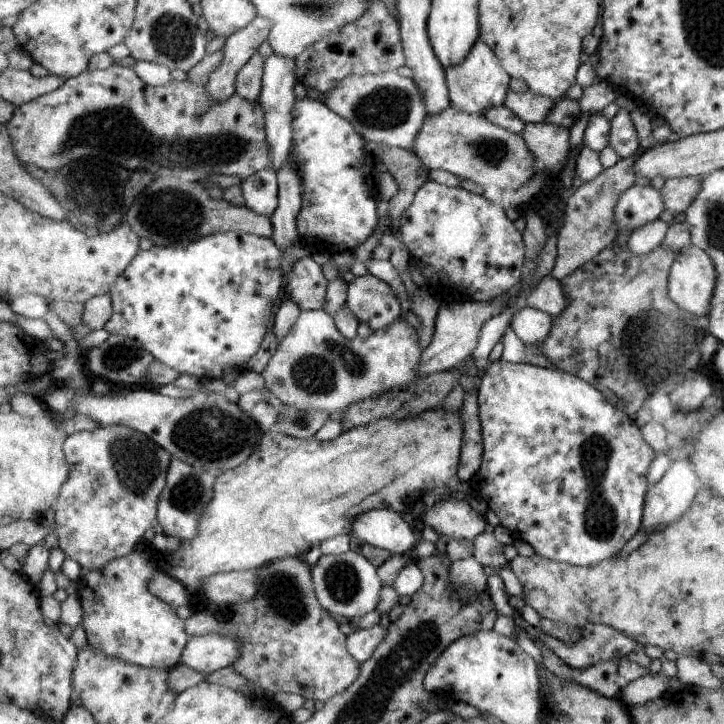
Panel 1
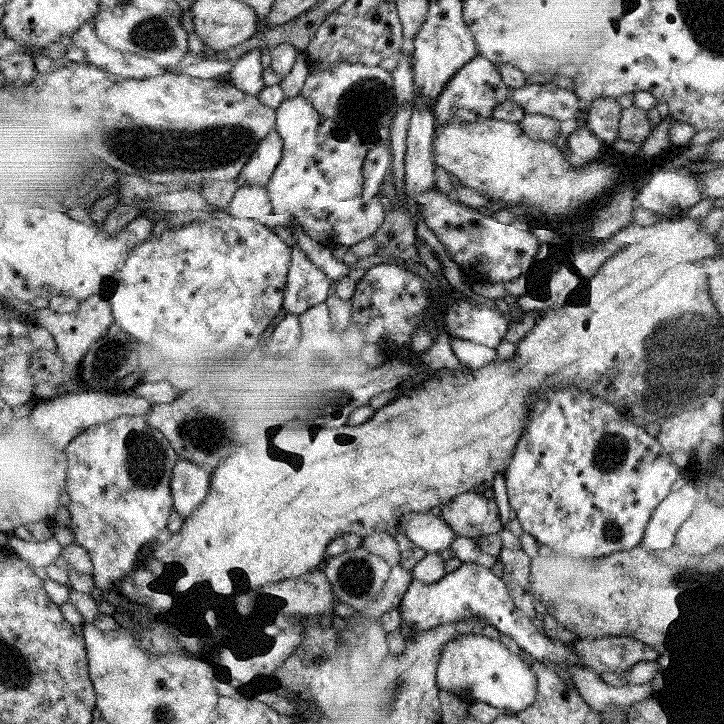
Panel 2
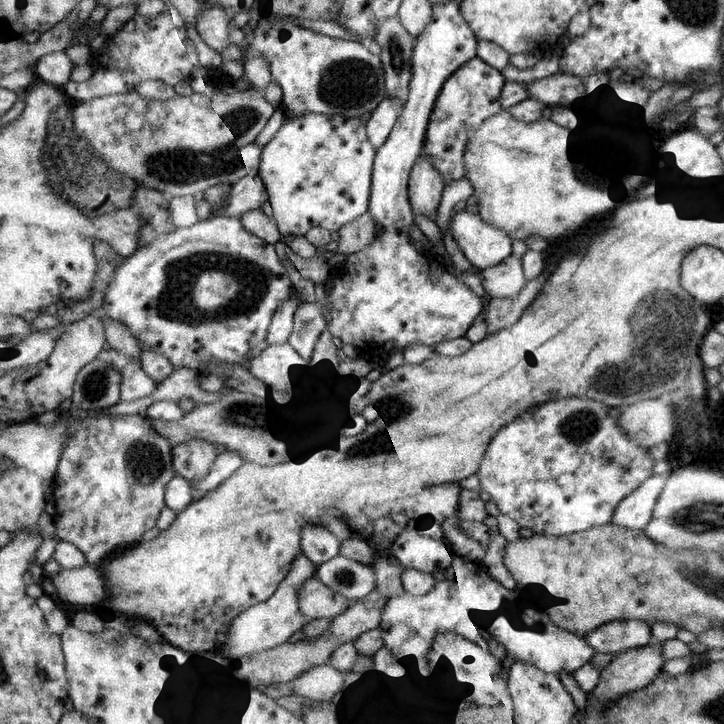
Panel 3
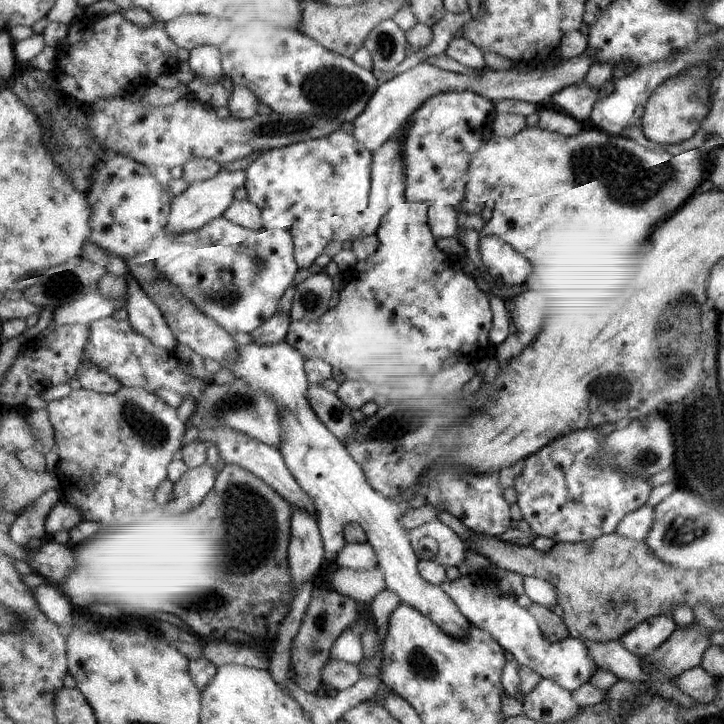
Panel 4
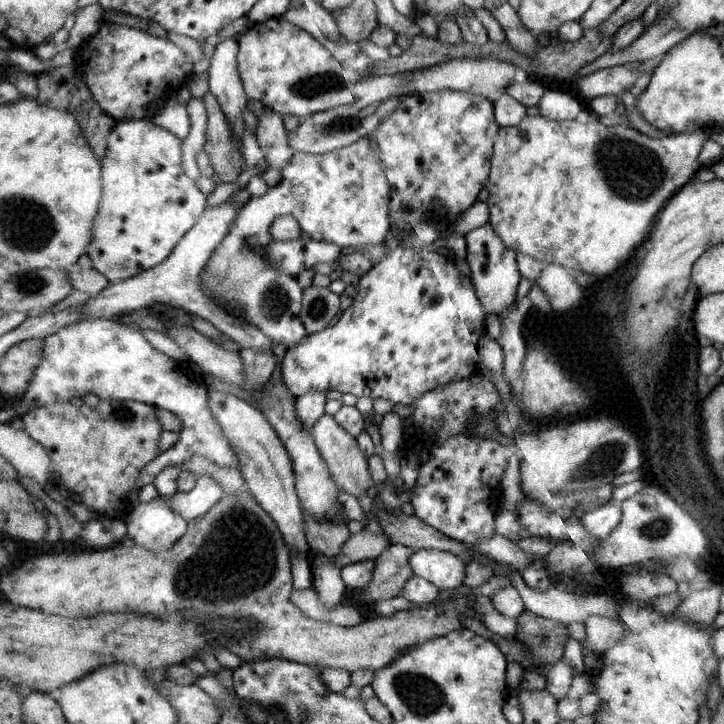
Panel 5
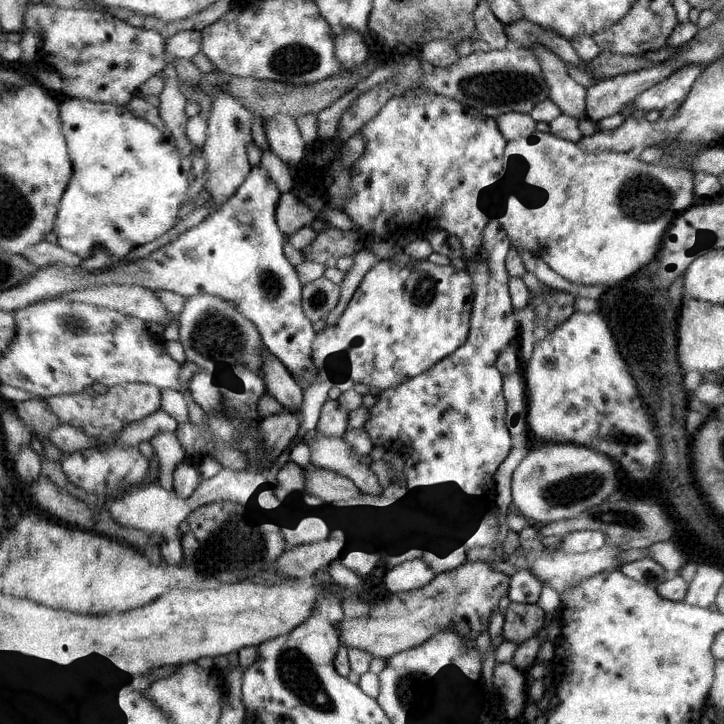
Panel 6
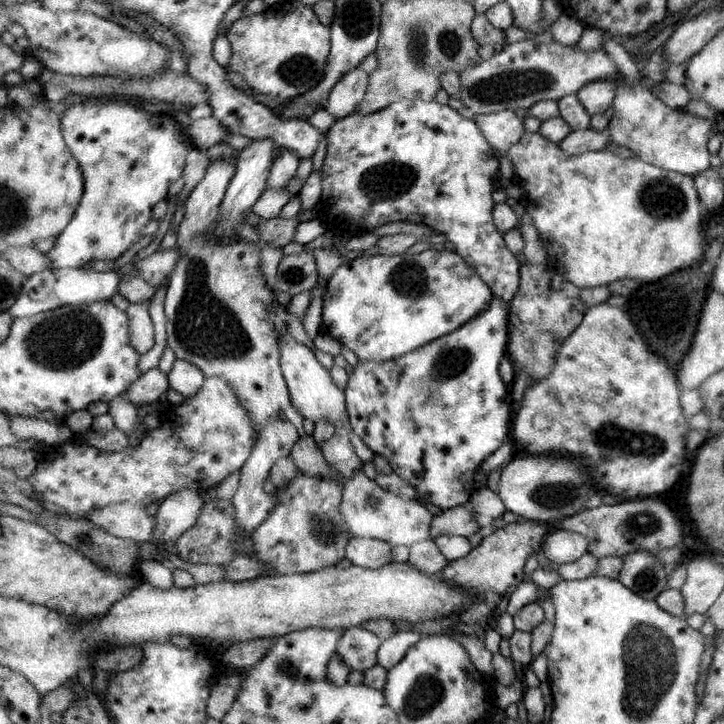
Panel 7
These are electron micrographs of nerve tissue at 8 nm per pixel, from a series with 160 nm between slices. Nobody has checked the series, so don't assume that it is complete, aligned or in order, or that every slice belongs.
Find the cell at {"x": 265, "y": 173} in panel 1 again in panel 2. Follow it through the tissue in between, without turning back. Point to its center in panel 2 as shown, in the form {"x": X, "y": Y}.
{"x": 253, "y": 206}

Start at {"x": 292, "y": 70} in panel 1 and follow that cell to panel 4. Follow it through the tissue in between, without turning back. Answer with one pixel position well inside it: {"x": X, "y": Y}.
{"x": 207, "y": 201}

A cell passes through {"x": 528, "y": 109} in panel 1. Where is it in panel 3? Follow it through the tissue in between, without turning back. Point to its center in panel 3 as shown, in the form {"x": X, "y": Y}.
{"x": 560, "y": 90}

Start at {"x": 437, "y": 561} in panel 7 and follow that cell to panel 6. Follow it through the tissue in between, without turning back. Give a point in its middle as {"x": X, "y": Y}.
{"x": 417, "y": 574}

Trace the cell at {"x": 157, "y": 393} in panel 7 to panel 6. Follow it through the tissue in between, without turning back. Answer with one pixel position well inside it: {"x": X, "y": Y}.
{"x": 102, "y": 416}

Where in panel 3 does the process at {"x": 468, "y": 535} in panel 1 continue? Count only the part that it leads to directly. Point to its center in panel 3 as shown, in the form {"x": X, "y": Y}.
{"x": 441, "y": 502}

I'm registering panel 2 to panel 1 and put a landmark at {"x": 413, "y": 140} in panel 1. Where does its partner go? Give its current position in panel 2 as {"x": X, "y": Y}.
{"x": 405, "y": 136}

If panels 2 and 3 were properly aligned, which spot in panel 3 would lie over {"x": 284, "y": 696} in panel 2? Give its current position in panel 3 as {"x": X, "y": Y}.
{"x": 268, "y": 688}

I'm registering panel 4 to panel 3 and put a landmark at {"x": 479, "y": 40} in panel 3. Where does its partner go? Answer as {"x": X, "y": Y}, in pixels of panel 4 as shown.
{"x": 471, "y": 55}

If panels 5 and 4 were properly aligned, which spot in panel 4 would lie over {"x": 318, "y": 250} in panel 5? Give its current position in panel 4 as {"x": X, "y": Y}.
{"x": 314, "y": 234}

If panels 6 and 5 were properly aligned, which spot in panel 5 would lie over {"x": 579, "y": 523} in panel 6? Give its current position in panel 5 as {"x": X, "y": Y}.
{"x": 574, "y": 510}

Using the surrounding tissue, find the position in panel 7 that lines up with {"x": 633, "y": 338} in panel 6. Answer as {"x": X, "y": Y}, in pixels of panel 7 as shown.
{"x": 656, "y": 344}

